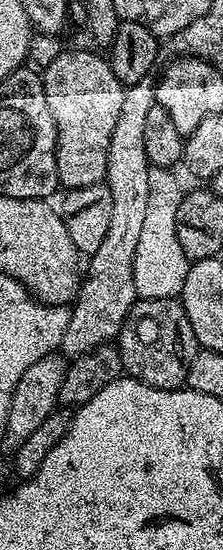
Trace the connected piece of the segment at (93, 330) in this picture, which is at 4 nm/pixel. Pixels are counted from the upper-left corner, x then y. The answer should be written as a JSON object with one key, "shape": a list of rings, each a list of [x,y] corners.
{"shape":[[[150,80],[126,86],[121,101],[121,115],[117,117],[117,127],[113,127],[113,139],[109,139],[105,178],[105,184],[112,193],[109,229],[101,247],[86,262],[85,276],[70,306],[71,318],[60,345],[64,356],[76,357],[99,345],[114,342],[119,336],[123,320],[135,306],[134,256],[141,226],[144,225],[145,207],[148,206],[149,173],[152,168],[145,155],[145,118],[149,116],[149,107],[154,105],[155,86]]]}

